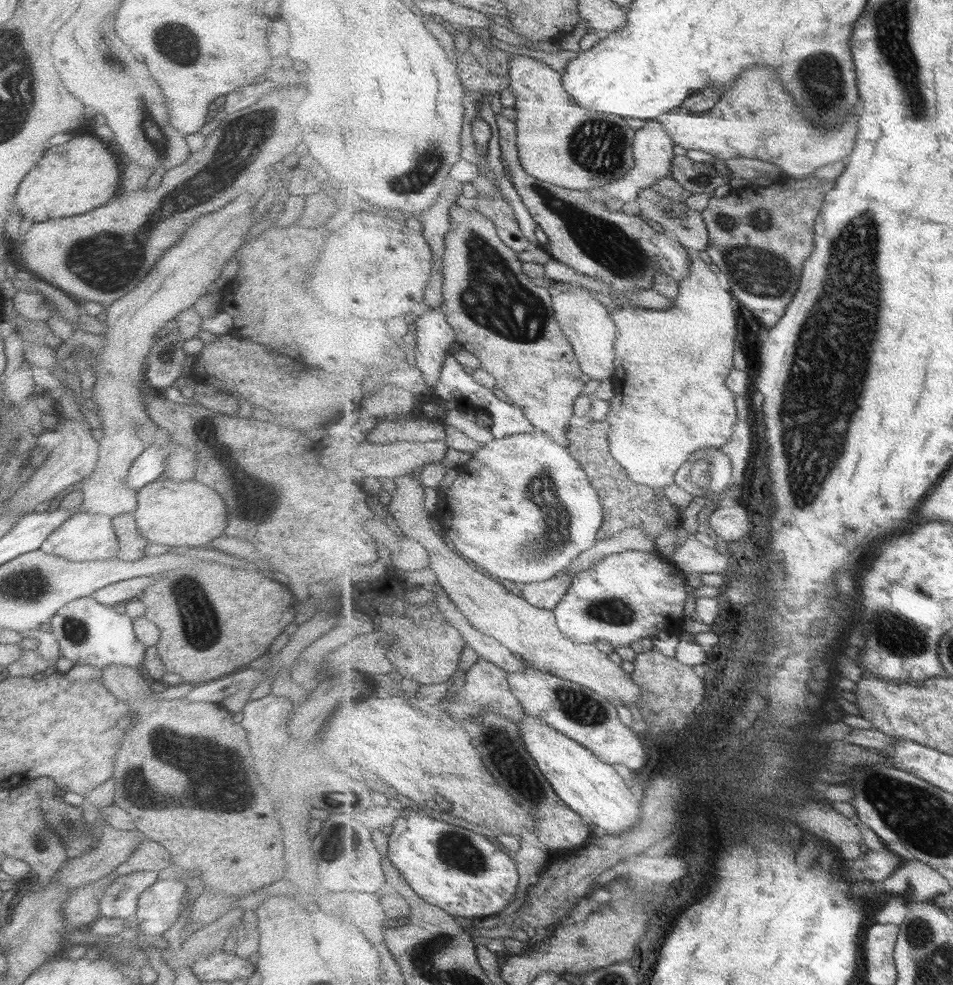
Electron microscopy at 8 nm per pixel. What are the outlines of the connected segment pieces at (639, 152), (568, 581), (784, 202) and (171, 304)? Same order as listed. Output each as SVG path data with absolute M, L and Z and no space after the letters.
M657 119L648 121L648 124L644 128L637 131L635 142L636 168L631 170L628 176L625 176L622 180L617 180L612 184L607 184L607 186L602 186L598 189L593 188L593 190L588 190L588 192L595 201L602 201L603 203L606 203L611 198L618 198L624 203L638 202L640 191L643 188L650 188L654 183L673 174L673 160L678 155L675 151L677 145L666 126L660 121Z
M561 574L552 580L518 584L526 600L538 608L556 610L570 590L576 576Z
M760 184L756 188L744 190L741 193L730 193L725 197L715 197L710 201L710 206L703 212L711 233L709 254L715 264L722 270L723 277L732 281L732 292L738 300L744 302L744 308L750 310L774 310L780 316L787 313L790 302L800 290L802 284L802 268L806 260L814 252L816 240L817 221L826 196L822 194L820 186L802 192L794 186L770 186Z
M240 194L217 211L197 218L194 226L190 226L186 233L180 237L180 240L177 240L162 253L162 256L158 257L156 264L152 265L150 272L134 287L134 290L115 300L108 307L104 346L98 351L98 357L96 357L97 381L92 390L92 400L94 401L92 404L96 409L96 415L101 420L104 438L99 442L100 454L97 468L81 489L84 494L83 510L113 517L124 512L132 513L132 510L136 508L138 491L132 491L128 488L124 478L126 478L130 465L134 464L136 458L149 447L144 439L140 439L140 430L144 426L158 428L156 422L148 417L143 405L145 401L143 400L145 395L143 394L145 391L143 384L147 383L144 375L146 353L150 350L157 332L165 327L164 324L176 319L182 310L194 306L200 295L218 283L222 268L236 254L235 250L238 252L240 246L244 244L244 238L250 232L250 226L254 224L254 218L246 218L246 196L248 194Z

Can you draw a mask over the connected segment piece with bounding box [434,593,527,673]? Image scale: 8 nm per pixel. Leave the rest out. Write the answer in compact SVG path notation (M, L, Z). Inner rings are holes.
M435 593L434 602L447 615L450 624L454 625L466 639L466 642L480 656L511 672L520 672L527 665L524 659L518 660L514 653L497 638L480 632L472 621L460 610L460 607L447 594Z

